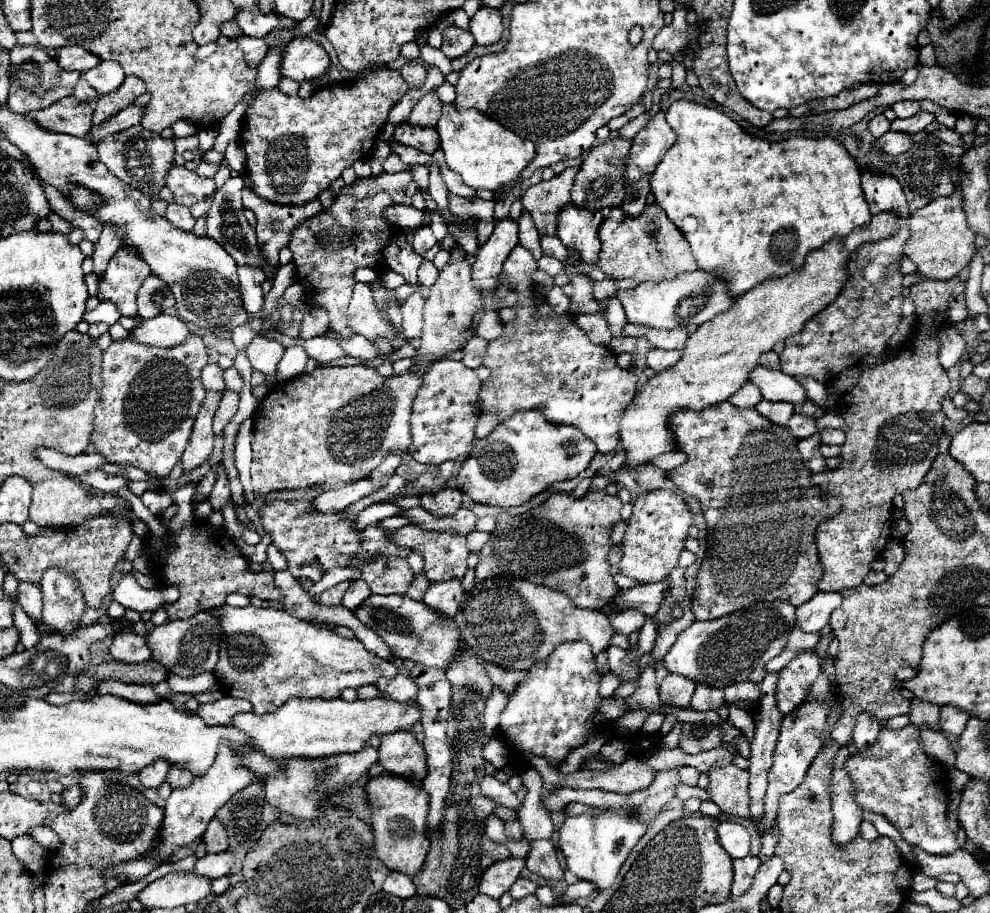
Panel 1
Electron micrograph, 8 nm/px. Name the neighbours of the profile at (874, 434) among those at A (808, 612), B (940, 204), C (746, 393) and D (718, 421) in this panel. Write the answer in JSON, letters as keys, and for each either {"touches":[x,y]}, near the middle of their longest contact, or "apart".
{"A":{"touches":[831,591]},"B":{"touches":[940,279]},"C":"apart","D":{"touches":[821,522]}}

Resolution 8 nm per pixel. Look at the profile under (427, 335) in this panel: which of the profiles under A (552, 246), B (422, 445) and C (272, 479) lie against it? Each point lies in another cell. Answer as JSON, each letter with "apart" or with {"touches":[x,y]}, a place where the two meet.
{"A":"apart","B":{"touches":[432,365]},"C":{"touches":[414,374]}}

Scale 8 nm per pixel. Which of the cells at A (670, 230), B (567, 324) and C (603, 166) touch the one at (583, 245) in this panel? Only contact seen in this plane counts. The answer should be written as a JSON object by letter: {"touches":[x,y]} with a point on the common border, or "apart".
{"A":{"touches":[600,242]},"B":"apart","C":{"touches":[583,208]}}

